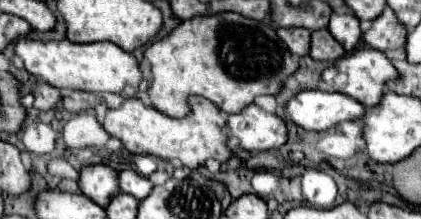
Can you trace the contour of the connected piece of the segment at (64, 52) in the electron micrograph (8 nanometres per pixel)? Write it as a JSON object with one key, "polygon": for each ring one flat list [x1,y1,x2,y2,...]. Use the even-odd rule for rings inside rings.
{"polygon":[[20,38,16,42,16,54,24,60,26,70,38,76,42,82,58,90,86,90,98,94,122,94,124,86,134,86,142,82,140,62,118,48,112,42,94,42,94,44,74,44,70,40,62,42,44,42,44,40,28,40]]}

